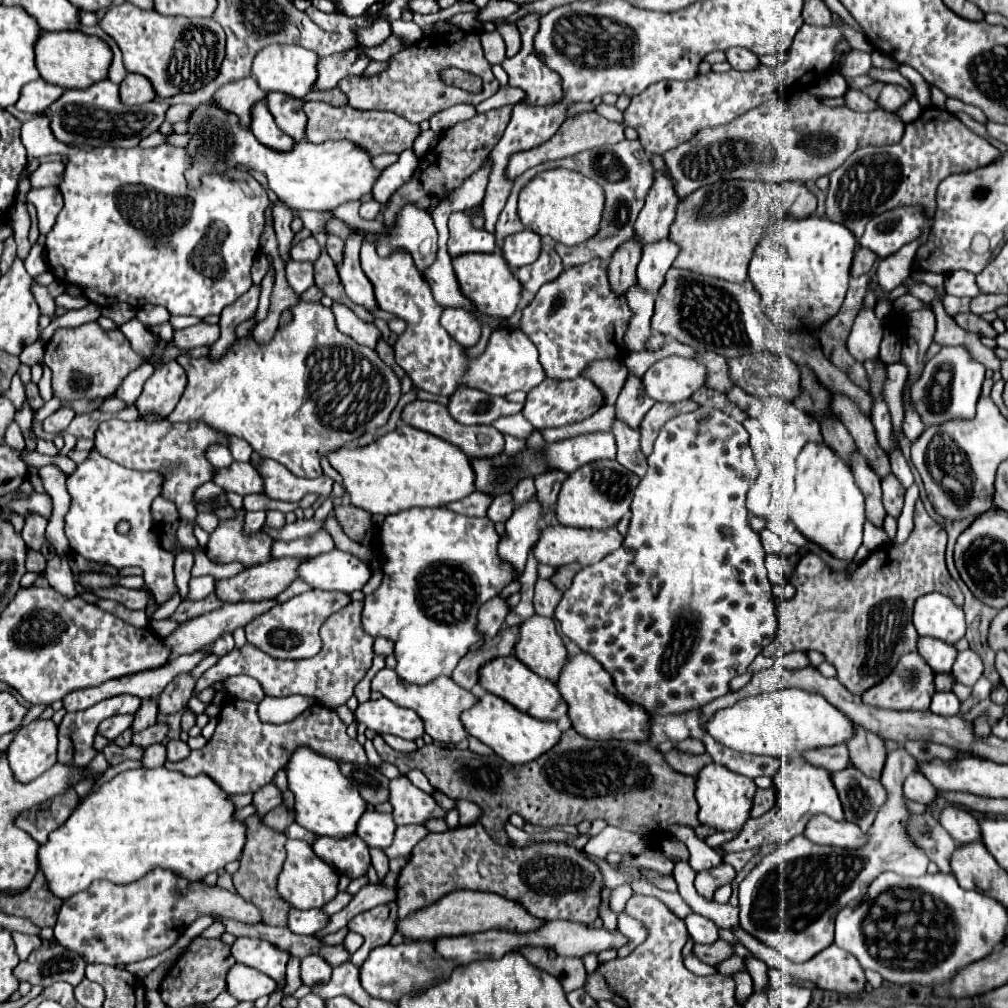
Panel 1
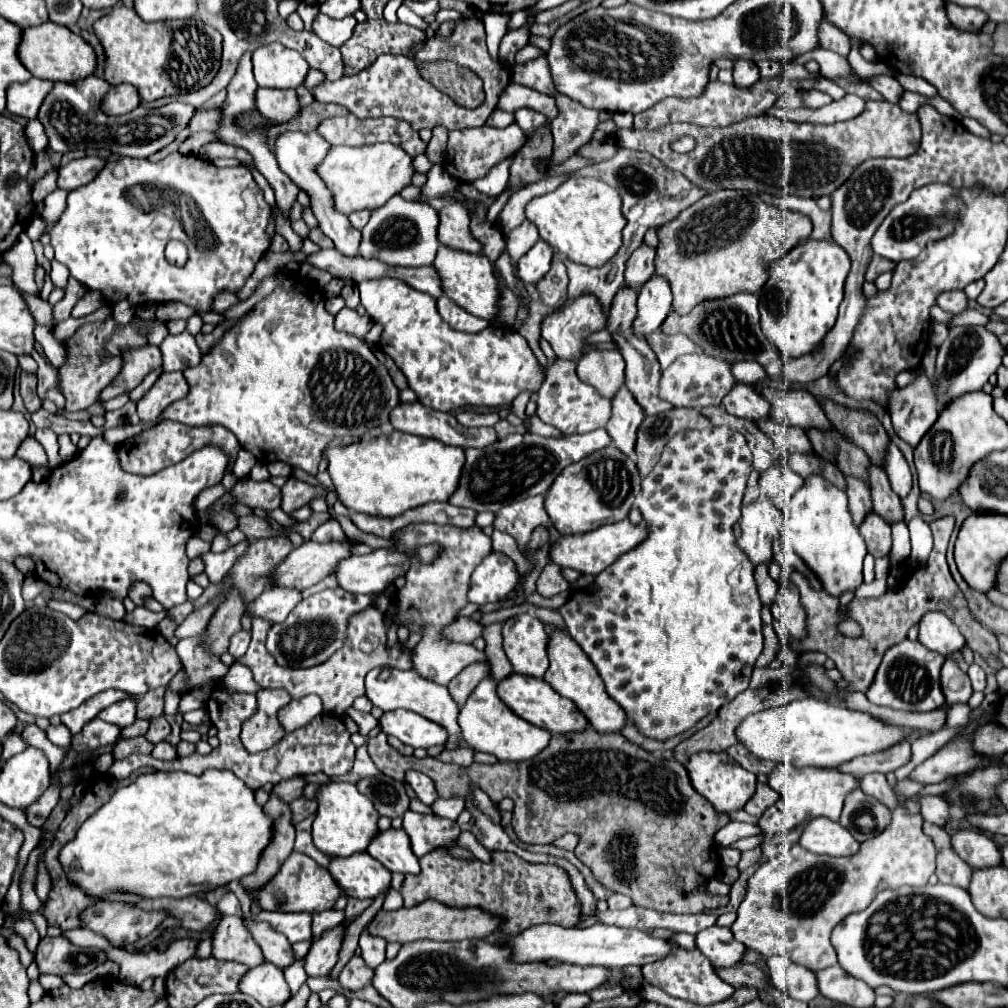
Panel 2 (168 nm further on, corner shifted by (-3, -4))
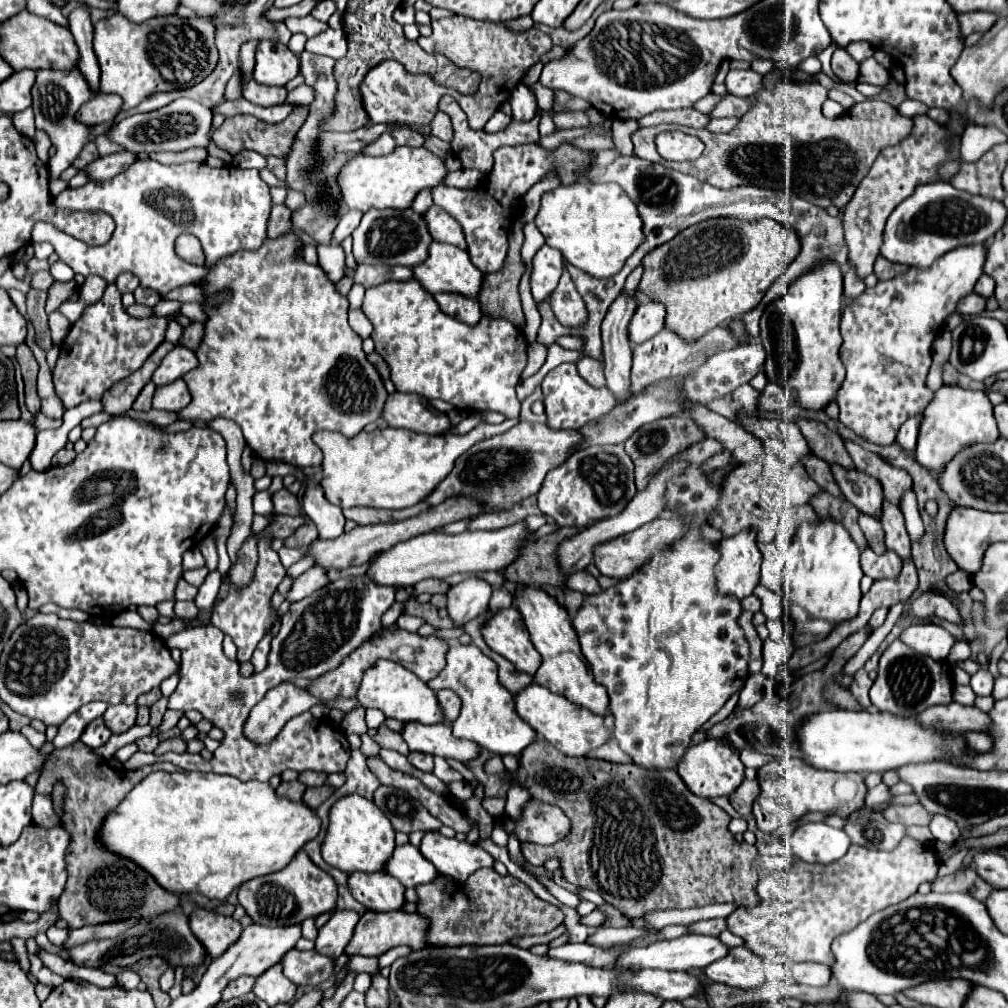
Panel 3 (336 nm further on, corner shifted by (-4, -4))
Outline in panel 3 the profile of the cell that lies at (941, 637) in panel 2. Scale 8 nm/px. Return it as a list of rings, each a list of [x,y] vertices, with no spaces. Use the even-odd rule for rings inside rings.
[[[911,624],[901,632],[899,640],[933,660],[945,660],[955,644],[955,638],[937,624]]]

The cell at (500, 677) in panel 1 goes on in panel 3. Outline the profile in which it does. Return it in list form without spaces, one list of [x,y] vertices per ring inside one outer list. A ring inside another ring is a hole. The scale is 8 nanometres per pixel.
[[[531,684],[525,690],[521,690],[515,696],[515,706],[517,706],[517,714],[565,756],[587,756],[591,750],[611,740],[611,734],[603,724],[603,716],[593,714],[591,710],[581,708],[577,704],[571,704],[567,698],[549,692],[539,684]]]

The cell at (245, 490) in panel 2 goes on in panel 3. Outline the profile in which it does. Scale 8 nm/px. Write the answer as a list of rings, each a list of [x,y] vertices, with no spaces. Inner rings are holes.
[[[285,488],[279,490],[273,496],[273,502],[275,502],[277,514],[287,514],[287,516],[299,516],[301,514],[301,502],[299,502],[299,498],[295,494],[287,492]]]

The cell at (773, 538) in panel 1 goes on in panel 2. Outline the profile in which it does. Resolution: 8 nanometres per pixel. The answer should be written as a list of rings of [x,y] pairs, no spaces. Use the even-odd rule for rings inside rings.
[[[770,560],[764,562],[764,564],[760,564],[760,566],[756,566],[756,574],[754,574],[754,576],[756,576],[756,582],[758,582],[760,600],[762,600],[764,606],[774,602],[774,596],[776,596],[776,590],[778,590],[776,582],[774,582],[774,580],[770,578],[770,574],[768,574],[768,566],[770,566]]]

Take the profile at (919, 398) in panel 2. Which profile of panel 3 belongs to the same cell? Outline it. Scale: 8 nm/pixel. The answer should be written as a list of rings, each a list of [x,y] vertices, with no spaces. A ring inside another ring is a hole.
[[[921,416],[909,418],[907,422],[903,422],[903,426],[901,426],[899,434],[897,434],[897,444],[901,448],[905,448],[907,452],[913,452],[915,450],[917,434],[919,434],[919,422],[921,422]]]

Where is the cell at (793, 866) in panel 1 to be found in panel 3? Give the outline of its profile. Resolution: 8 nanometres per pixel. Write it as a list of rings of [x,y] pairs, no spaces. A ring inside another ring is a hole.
[[[905,836],[891,852],[867,850],[853,844],[841,862],[827,866],[797,860],[791,870],[771,872],[759,882],[757,894],[761,902],[755,908],[737,908],[727,916],[729,930],[741,936],[745,948],[757,956],[772,958],[769,959],[770,971],[765,971],[765,984],[779,984],[779,996],[784,1003],[785,998],[793,998],[791,986],[799,984],[793,978],[795,964],[821,962],[831,966],[831,942],[841,936],[841,932],[849,932],[849,928],[855,928],[873,912],[879,912],[889,904],[907,900],[917,892],[921,882],[933,880],[937,870],[935,850],[909,836]]]

